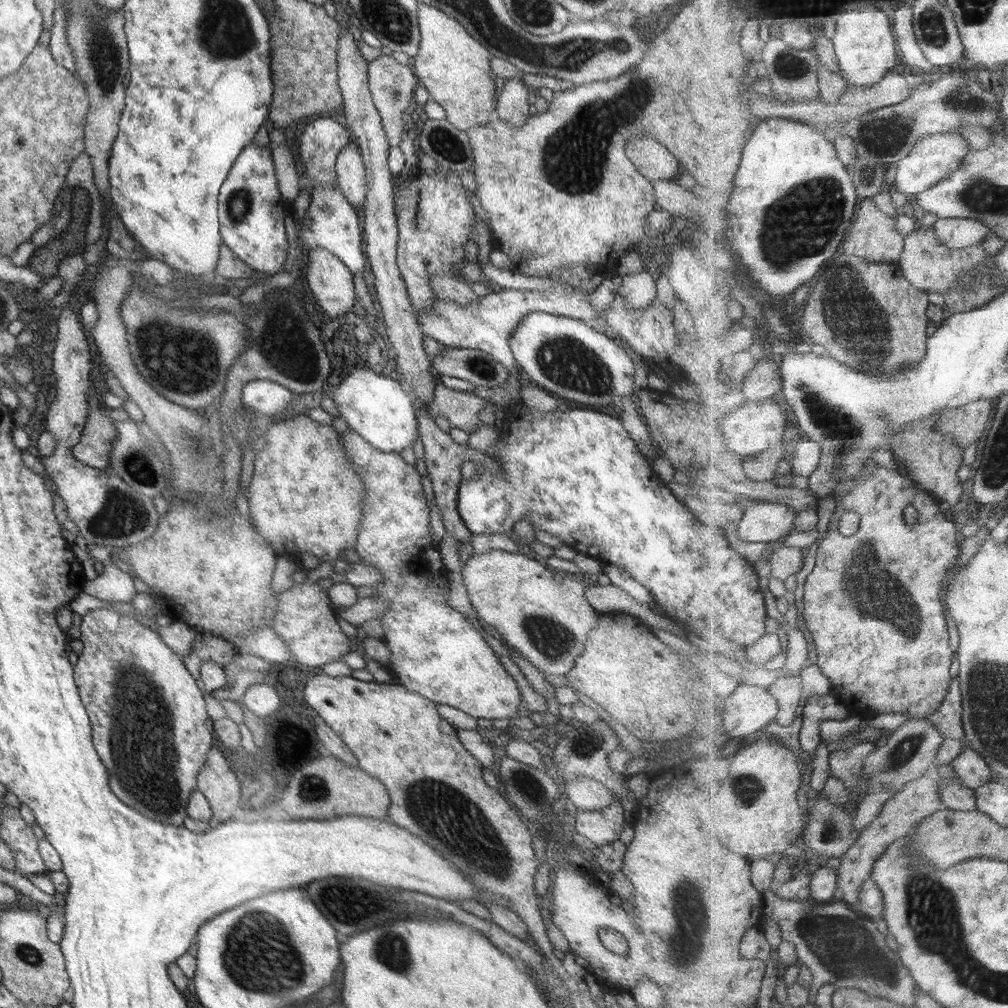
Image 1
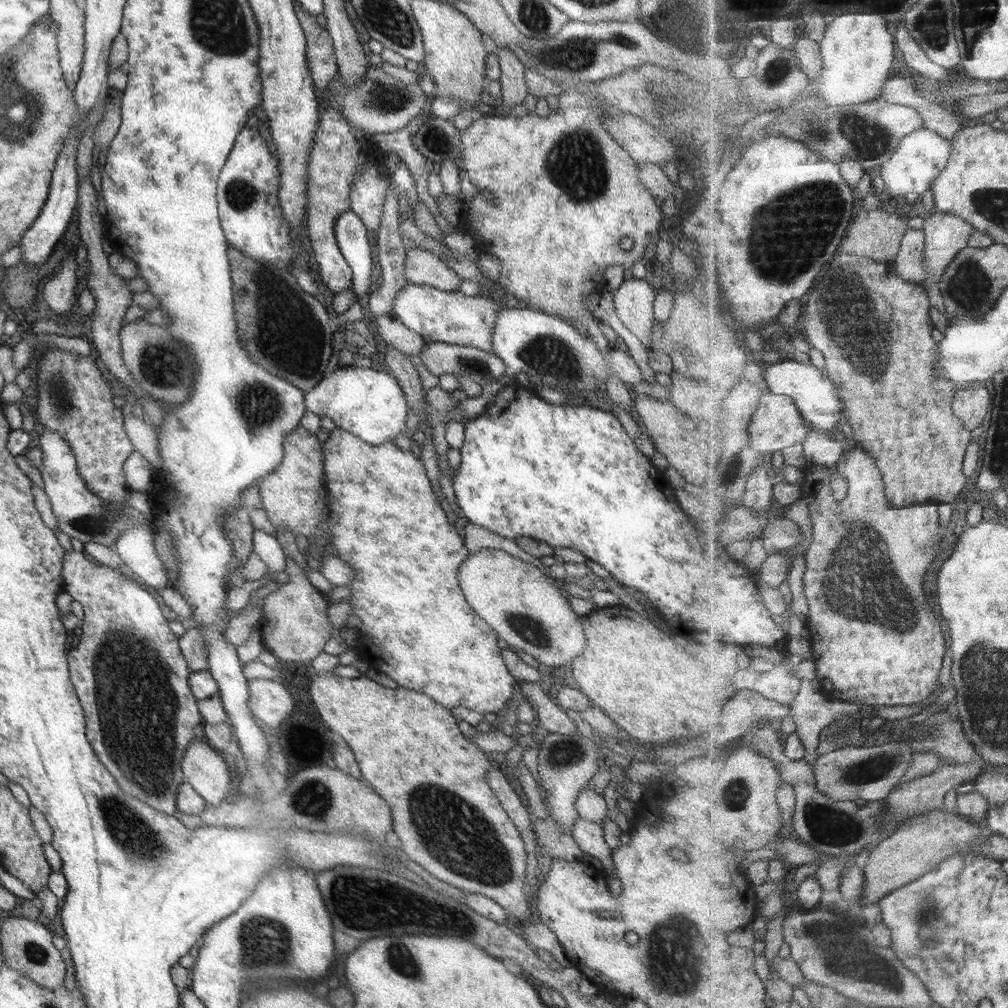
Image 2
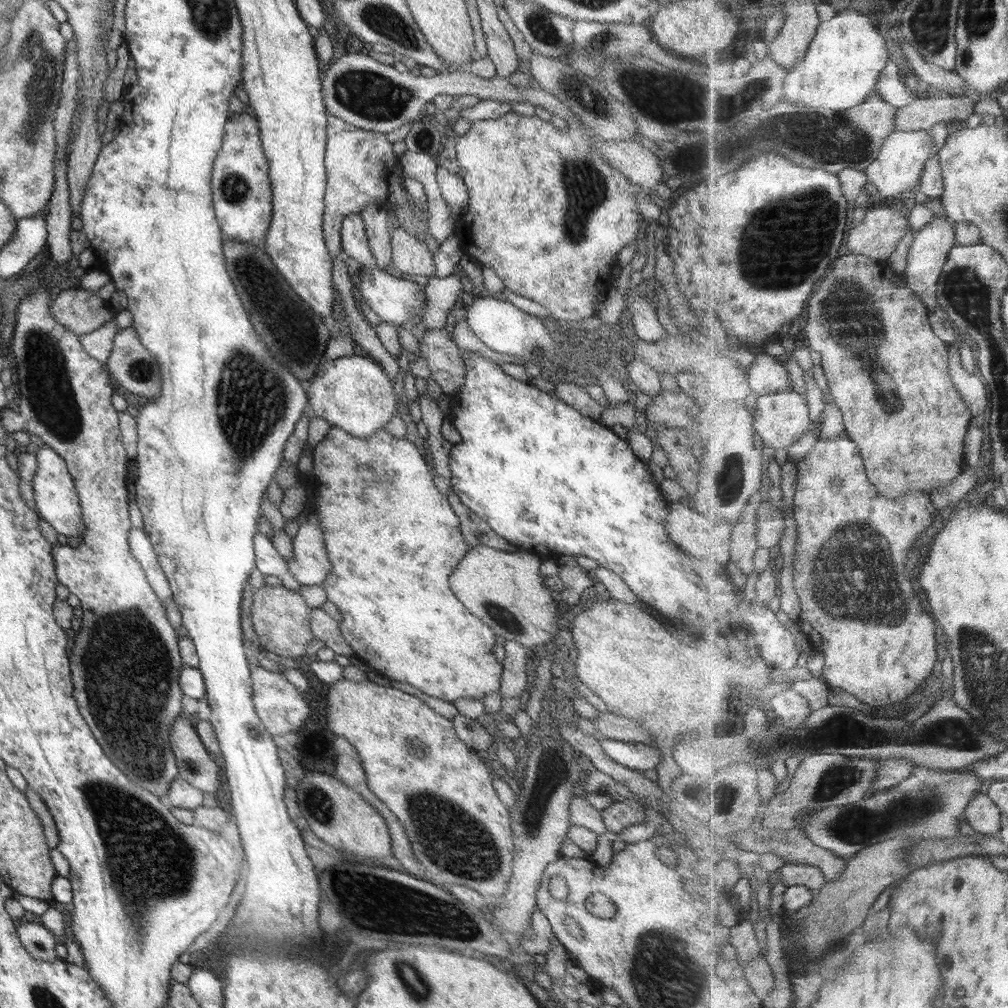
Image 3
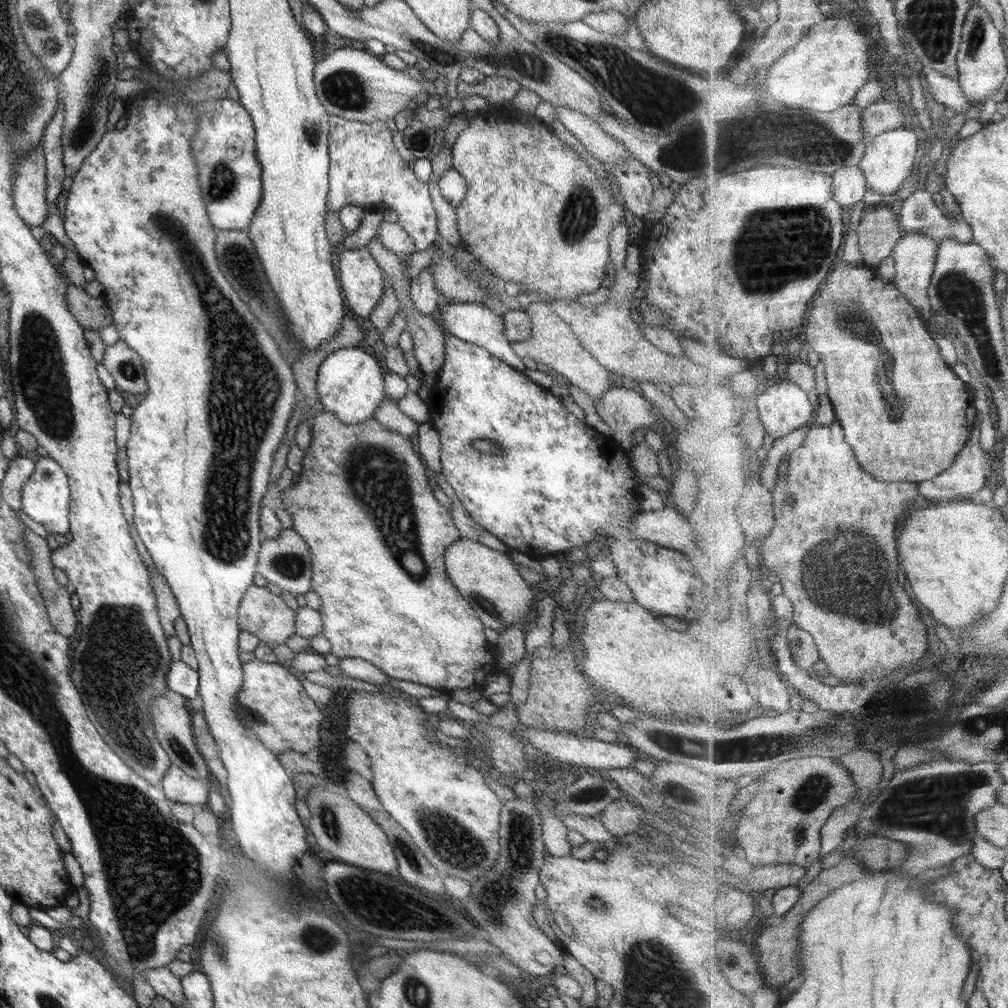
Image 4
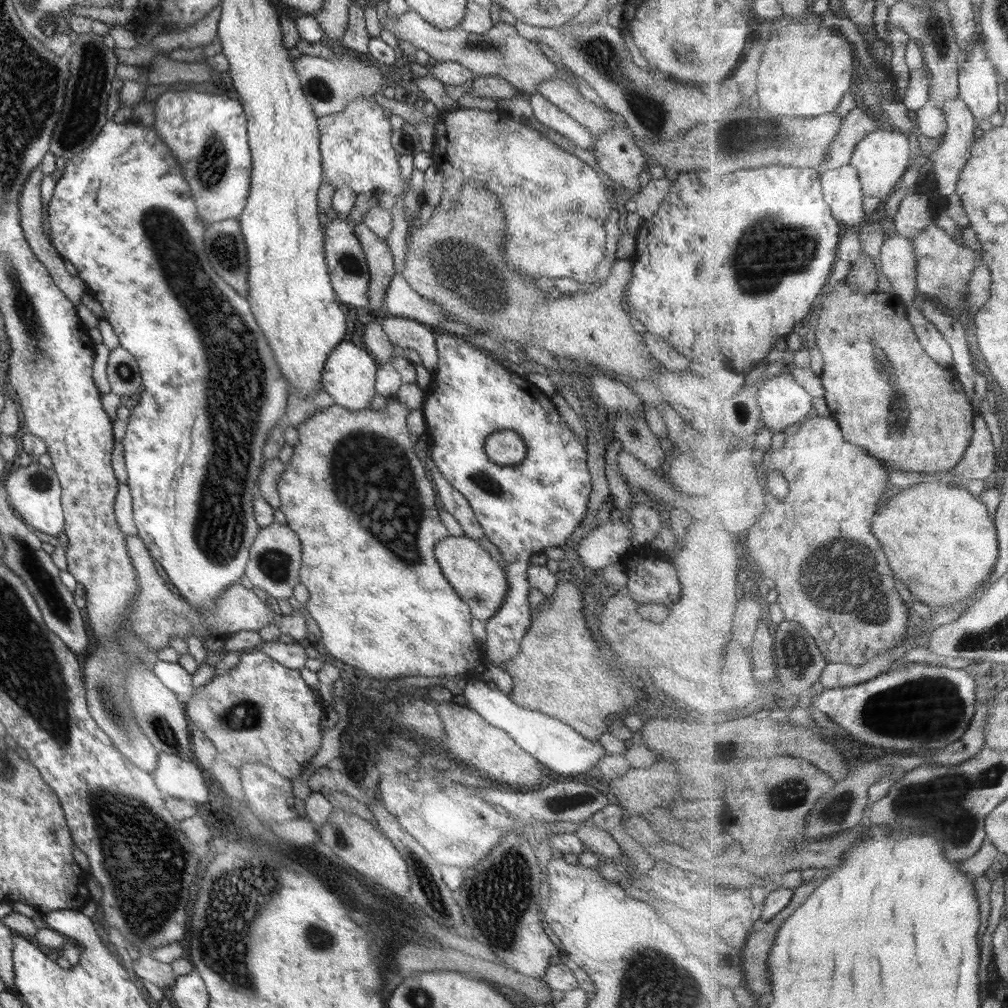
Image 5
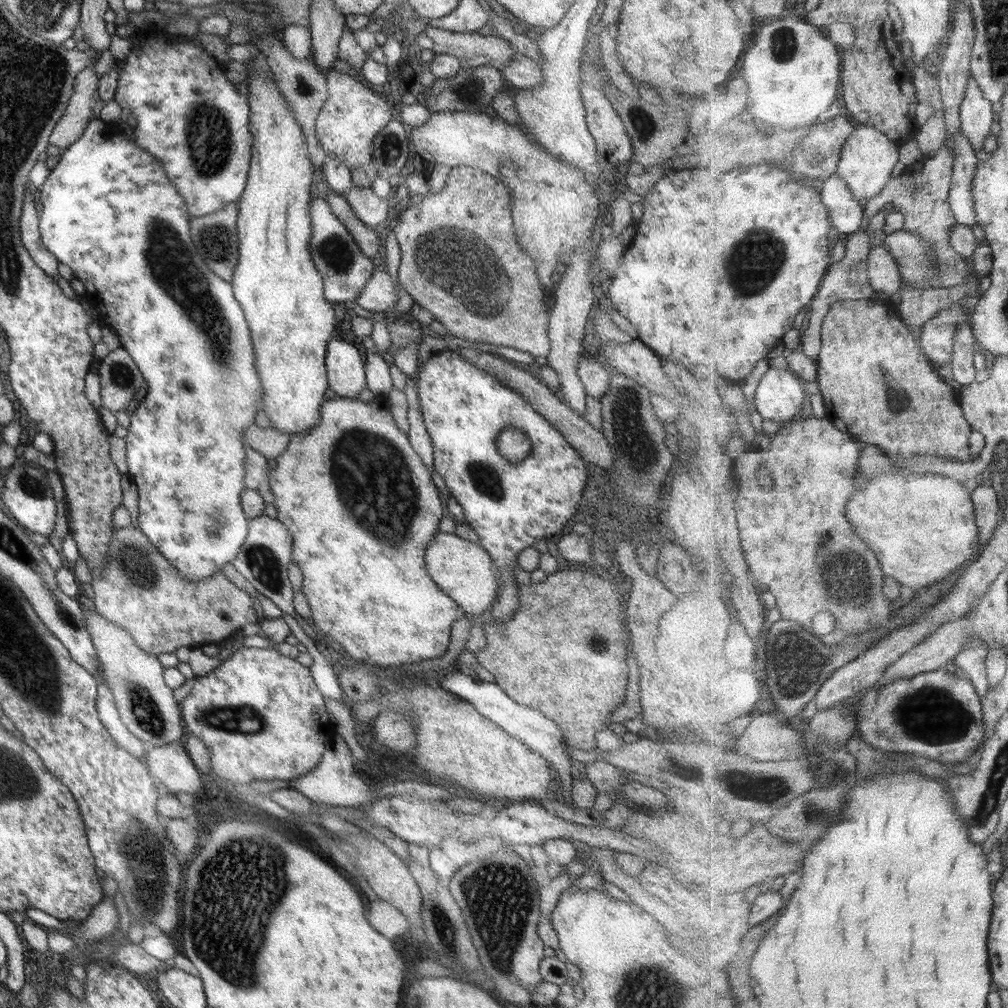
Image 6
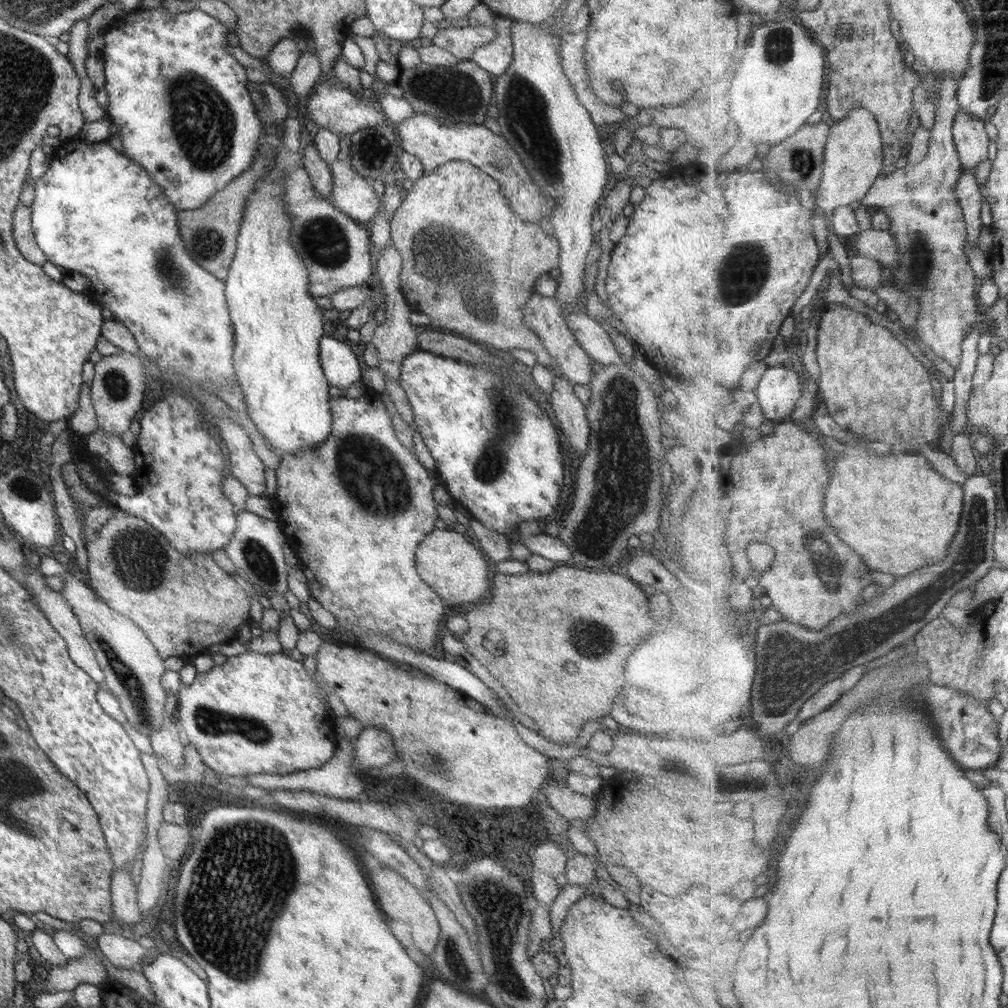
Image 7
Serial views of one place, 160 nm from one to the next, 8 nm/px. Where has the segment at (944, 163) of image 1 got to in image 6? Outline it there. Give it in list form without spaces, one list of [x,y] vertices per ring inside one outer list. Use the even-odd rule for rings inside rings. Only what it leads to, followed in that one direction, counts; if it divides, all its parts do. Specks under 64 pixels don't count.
[[[857,124],[855,132],[846,140],[838,164],[837,174],[849,185],[857,200],[879,196],[888,182],[900,170],[899,145],[872,125]]]

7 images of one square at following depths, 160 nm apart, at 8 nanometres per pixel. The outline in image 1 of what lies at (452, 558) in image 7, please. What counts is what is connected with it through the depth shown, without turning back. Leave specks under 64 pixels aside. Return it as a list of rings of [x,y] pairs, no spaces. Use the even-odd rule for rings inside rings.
[[[503,550],[471,554],[462,561],[460,573],[469,602],[486,628],[545,674],[563,676],[573,668],[576,658],[583,652],[588,635],[597,626],[598,619],[598,612],[585,600],[583,594],[586,588],[583,588],[583,584],[573,578],[562,578],[553,568],[529,556]]]

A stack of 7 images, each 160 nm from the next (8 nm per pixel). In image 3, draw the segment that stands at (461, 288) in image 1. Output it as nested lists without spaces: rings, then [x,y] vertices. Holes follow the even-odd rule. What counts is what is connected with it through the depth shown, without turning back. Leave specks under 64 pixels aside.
[[[399,227],[391,230],[390,250],[397,276],[408,274],[426,276],[429,279],[435,276],[435,264],[431,260],[433,254],[425,244]]]

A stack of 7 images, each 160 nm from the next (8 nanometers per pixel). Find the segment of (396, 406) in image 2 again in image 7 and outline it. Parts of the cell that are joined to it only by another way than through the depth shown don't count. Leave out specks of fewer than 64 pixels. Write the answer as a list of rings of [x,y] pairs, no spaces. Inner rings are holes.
[[[322,336],[318,341],[320,365],[328,386],[344,392],[360,380],[362,370],[347,342],[327,336]]]

